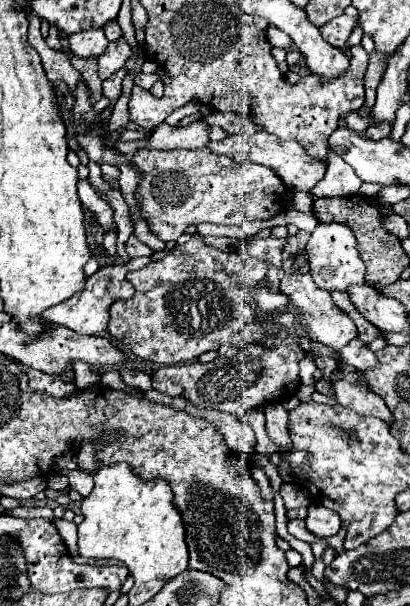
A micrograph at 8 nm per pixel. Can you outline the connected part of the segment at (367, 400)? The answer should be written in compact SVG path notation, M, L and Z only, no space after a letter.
M348 374L344 378L338 378L334 384L334 394L338 404L360 412L360 414L372 414L376 418L382 418L386 422L392 422L392 414L384 400L376 396L374 392L366 392L366 388L358 388L358 374Z

